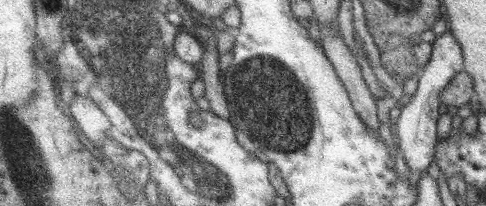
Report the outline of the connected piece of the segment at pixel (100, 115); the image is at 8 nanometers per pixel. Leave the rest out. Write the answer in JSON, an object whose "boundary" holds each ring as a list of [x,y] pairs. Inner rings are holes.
{"boundary":[[[75,95],[72,98],[68,112],[82,133],[102,151],[108,132],[113,130],[111,120],[105,112],[90,97],[83,95]]]}

